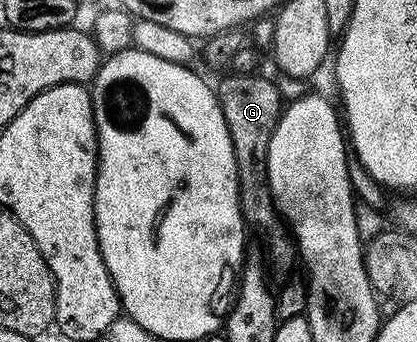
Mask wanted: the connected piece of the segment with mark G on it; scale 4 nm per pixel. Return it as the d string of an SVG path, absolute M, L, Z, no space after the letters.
M233 72L227 76L216 85L216 92L224 123L228 127L228 135L232 139L242 219L251 230L262 228L262 237L266 240L265 252L271 253L271 257L268 257L269 268L286 269L290 265L286 248L291 248L292 237L287 226L276 216L266 188L266 152L272 131L284 108L284 100L282 101L281 95L278 94L277 87L266 77Z

